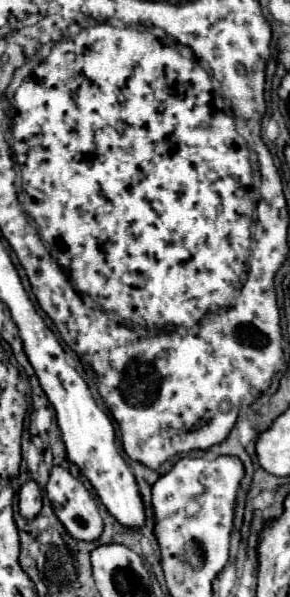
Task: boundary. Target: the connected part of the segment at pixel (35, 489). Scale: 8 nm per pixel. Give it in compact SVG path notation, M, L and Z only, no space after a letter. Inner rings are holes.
M27 481L19 489L19 513L25 519L33 519L41 511L41 489L35 481Z

